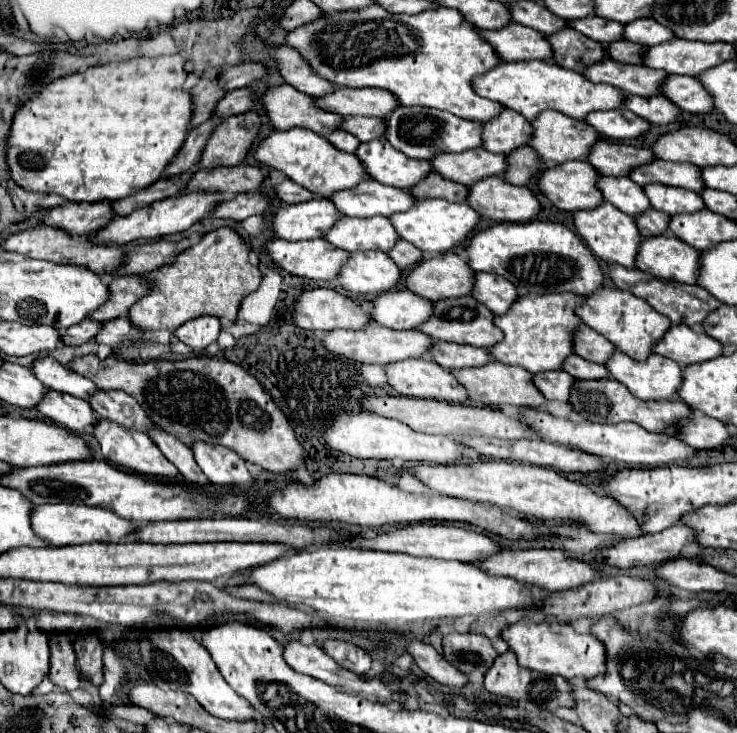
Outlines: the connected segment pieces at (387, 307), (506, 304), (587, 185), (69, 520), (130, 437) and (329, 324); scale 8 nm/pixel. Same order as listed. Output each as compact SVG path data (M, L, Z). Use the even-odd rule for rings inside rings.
M390 290L372 300L370 318L386 328L412 330L430 318L432 308L434 302L426 302L426 298L418 298L408 290Z
M474 274L470 296L484 304L492 314L504 314L518 298L516 288L510 286L506 278L498 278L498 274Z
M574 160L546 168L538 176L538 190L560 210L574 212L594 208L602 202L596 188L600 174L588 162Z
M42 504L34 508L32 528L38 530L38 536L42 536L52 546L74 546L90 542L126 542L128 536L134 534L136 524L132 520L116 516L112 510L106 508L78 504Z
M98 420L94 426L94 438L100 442L100 448L102 448L102 454L104 458L118 466L118 468L124 468L124 470L132 470L136 474L146 474L146 476L162 476L162 478L168 478L168 480L174 480L178 476L178 470L168 462L168 458L158 450L158 446L154 446L154 442L150 440L148 434L144 432L138 432L138 430L132 430L132 428L124 428L116 422L110 422L110 420Z
M306 290L298 296L292 320L302 330L334 330L334 328L350 328L358 330L358 326L366 326L370 318L366 312L350 298L328 290Z

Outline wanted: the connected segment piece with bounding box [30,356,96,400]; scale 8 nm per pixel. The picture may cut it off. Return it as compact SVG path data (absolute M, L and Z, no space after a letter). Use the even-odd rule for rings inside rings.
M42 356L32 362L32 374L46 386L56 392L68 392L74 398L88 400L94 394L96 386L88 378L80 376L78 372L70 372L70 368L56 362L52 356Z

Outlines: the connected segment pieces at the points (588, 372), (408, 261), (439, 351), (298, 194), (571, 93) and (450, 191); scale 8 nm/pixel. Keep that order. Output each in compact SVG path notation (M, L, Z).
M570 354L562 362L562 370L566 370L572 378L582 378L582 380L596 380L596 378L608 376L606 374L606 366L594 364L594 362L588 362L588 360L582 360L576 354Z
M396 240L394 248L388 250L386 254L388 254L388 256L396 262L396 266L398 266L400 270L404 270L404 272L408 272L414 264L418 264L418 262L424 258L424 254L422 254L416 246L410 246L410 242L406 242L406 240Z
M440 340L432 342L428 354L436 364L440 364L442 368L450 368L450 370L484 366L490 360L488 352L478 350L476 346L458 346L458 344L440 342Z
M284 180L280 182L278 186L274 186L274 194L286 202L286 204L298 204L298 202L306 202L312 198L312 192L308 192L306 188L298 186L296 182L292 180Z
M546 60L530 62L500 62L494 70L472 78L472 88L478 96L490 98L504 108L518 110L526 120L536 118L542 110L556 110L570 118L582 120L588 112L620 108L622 92L606 84L592 84L574 70L562 70L558 64L546 64Z
M430 172L426 180L418 182L408 194L414 198L444 198L450 202L462 202L468 196L468 188L450 180L444 180L440 174Z

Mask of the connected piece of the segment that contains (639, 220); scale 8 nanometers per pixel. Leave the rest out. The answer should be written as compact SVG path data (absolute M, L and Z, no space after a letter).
M646 210L642 214L638 214L636 218L636 226L640 230L640 234L644 238L650 238L650 236L658 236L658 234L664 234L666 232L666 222L670 220L668 214L662 214L660 210Z

